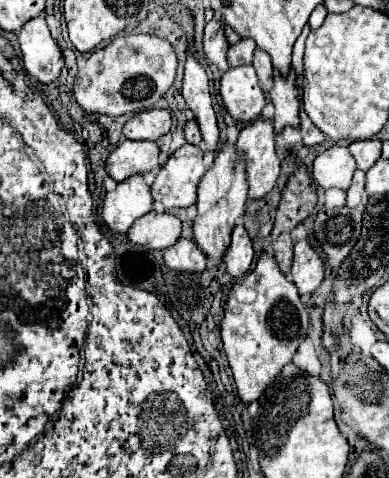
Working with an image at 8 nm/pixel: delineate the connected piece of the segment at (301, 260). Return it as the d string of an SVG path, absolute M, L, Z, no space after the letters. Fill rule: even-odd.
M300 240L294 244L294 258L292 258L292 280L298 286L300 296L312 294L322 278L324 278L324 268L322 268L322 258L310 248L306 240Z

